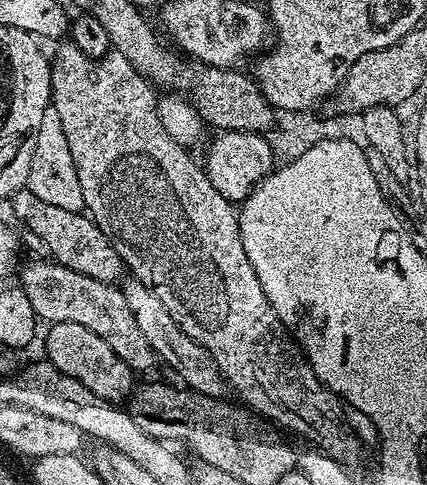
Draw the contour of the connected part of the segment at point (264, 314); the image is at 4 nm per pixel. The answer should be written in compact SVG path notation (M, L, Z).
M73 43L65 44L60 46L58 54L53 54L52 57L50 100L56 115L60 115L61 125L64 126L64 139L68 139L68 151L72 151L72 163L76 163L76 175L80 179L80 187L86 204L85 212L93 217L100 227L100 231L104 231L104 235L108 235L112 247L116 247L116 251L120 255L123 266L136 280L144 283L144 287L156 291L160 303L164 303L164 307L168 307L168 315L172 315L172 319L176 319L176 323L188 336L196 339L196 343L200 343L210 352L212 359L218 364L218 370L226 378L227 386L231 390L235 389L247 401L245 404L255 414L263 413L268 420L275 421L275 423L270 422L275 426L283 425L284 428L299 433L313 448L321 449L323 453L336 458L337 461L350 463L350 460L358 453L358 441L350 434L350 429L346 426L346 417L342 414L343 402L335 397L333 391L322 384L321 379L315 375L305 353L299 349L297 341L290 336L290 332L282 326L282 320L276 315L272 303L268 303L268 295L264 295L264 287L260 287L260 279L256 279L256 271L252 271L252 263L248 263L248 251L244 251L238 222L239 210L236 208L235 202L224 199L224 195L220 195L216 191L216 187L212 187L205 168L199 162L197 165L190 158L191 150L165 130L158 114L159 98L154 97L155 90L146 78L138 74L136 67L132 67L132 63L128 63L128 59L124 59L124 55L111 51L106 57L94 59L84 55L84 51L80 51L80 47L76 47Z

